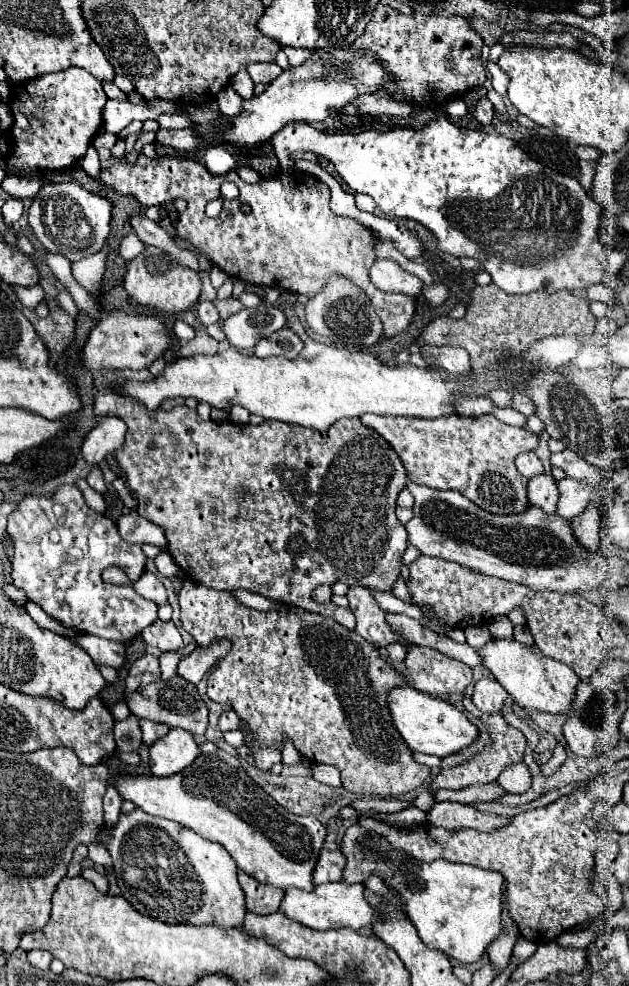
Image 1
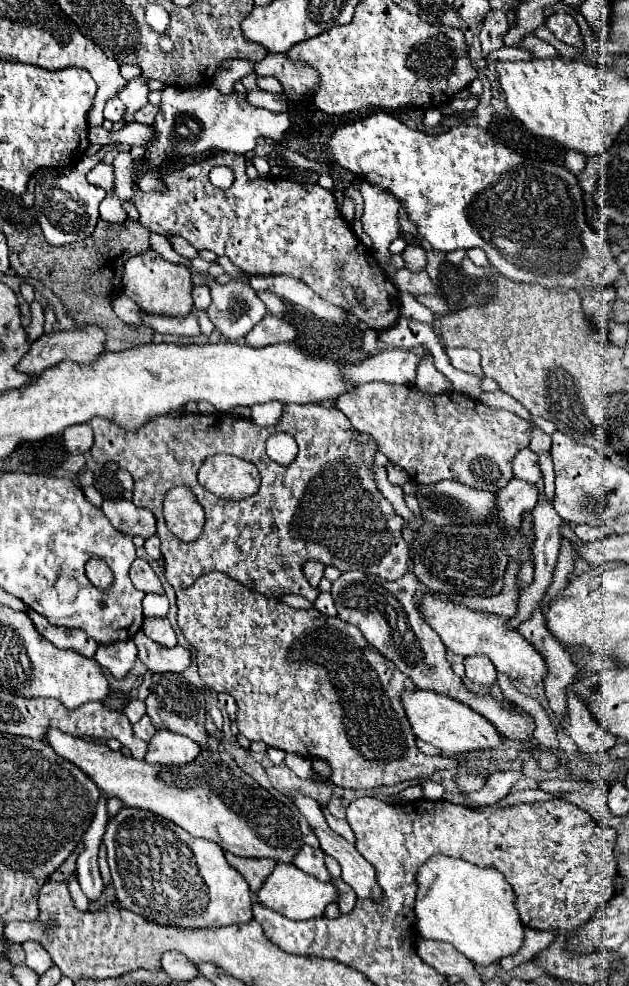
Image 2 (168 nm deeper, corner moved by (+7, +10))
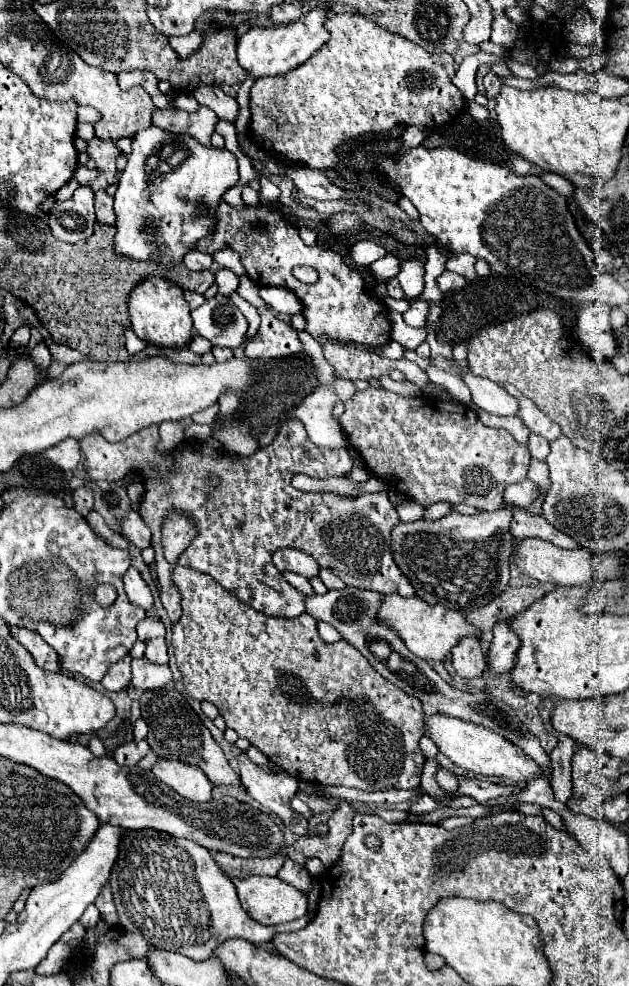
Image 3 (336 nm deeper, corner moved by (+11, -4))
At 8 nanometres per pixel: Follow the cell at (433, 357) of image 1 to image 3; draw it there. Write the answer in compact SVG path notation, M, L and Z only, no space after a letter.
M464 344L454 346L452 358L454 358L454 362L458 362L458 376L470 388L472 402L480 410L484 410L488 414L496 414L496 416L512 416L512 414L516 414L518 402L516 402L514 396L510 396L502 386L490 382L488 378L474 376L472 370L468 370L466 346Z

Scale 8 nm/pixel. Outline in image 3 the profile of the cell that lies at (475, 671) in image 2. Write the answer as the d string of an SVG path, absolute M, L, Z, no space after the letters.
M464 638L452 650L452 666L456 670L456 676L464 680L480 678L486 668L486 660L484 660L480 642L476 638Z

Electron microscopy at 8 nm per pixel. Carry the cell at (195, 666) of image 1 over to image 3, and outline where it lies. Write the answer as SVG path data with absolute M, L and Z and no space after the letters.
M132 658L132 686L140 690L162 688L172 680L172 672L168 666L158 666L148 662L146 658Z

